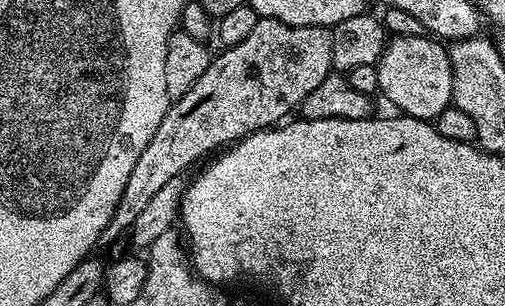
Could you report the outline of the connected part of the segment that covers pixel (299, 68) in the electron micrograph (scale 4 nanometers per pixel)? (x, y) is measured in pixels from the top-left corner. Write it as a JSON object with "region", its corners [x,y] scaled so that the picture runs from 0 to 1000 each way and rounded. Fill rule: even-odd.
{"region":[[[513,59],[509,82],[501,82],[501,108],[493,108],[485,134],[436,170],[436,180],[432,170],[420,190],[414,225],[406,225],[406,239],[390,252],[390,278],[382,278],[382,291],[374,291],[366,317],[345,327],[333,346],[327,382],[319,382],[311,435],[303,435],[303,451],[295,458],[295,474],[287,474],[279,513],[271,513],[271,539],[263,539],[255,592],[248,592],[248,618],[240,631],[240,657],[232,657],[232,683],[224,683],[224,709],[216,709],[208,748],[200,748],[200,775],[192,775],[188,801],[198,824],[216,817],[242,768],[246,778],[257,758],[263,722],[271,722],[279,683],[295,670],[295,654],[333,592],[368,575],[368,559],[376,562],[396,526],[408,523],[436,487],[455,480],[459,467],[473,464],[487,441],[497,441],[505,428],[527,428],[531,415],[558,405],[578,373],[574,363],[582,350],[584,359],[598,353],[604,317],[612,317],[612,304],[620,304],[620,291],[628,291],[628,278],[636,278],[636,265],[644,265],[644,252],[659,232],[655,105],[646,88],[564,82],[547,62]]]}

